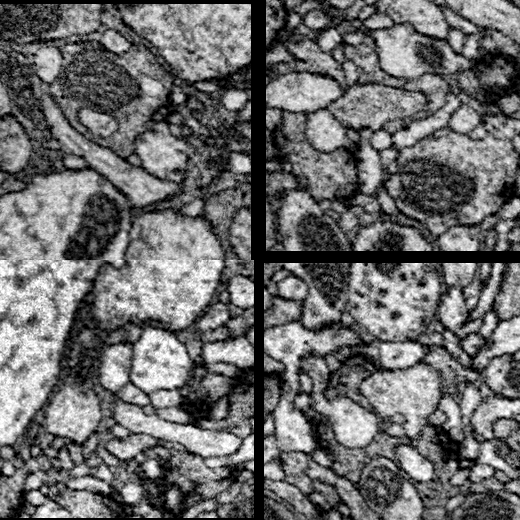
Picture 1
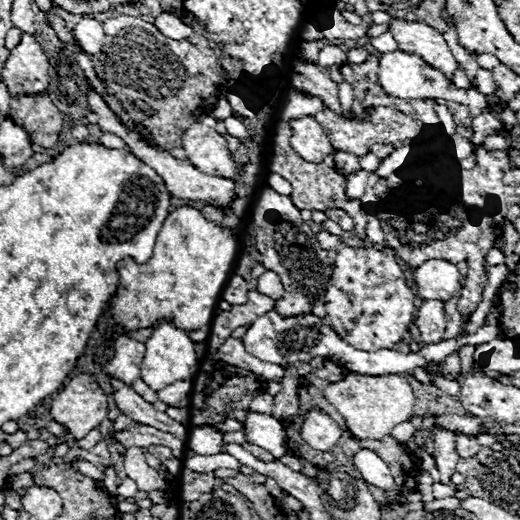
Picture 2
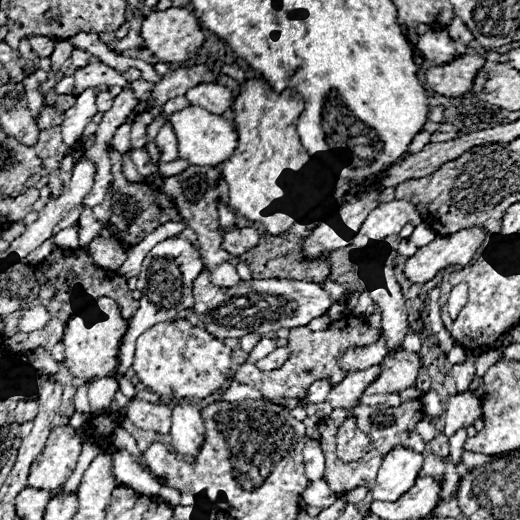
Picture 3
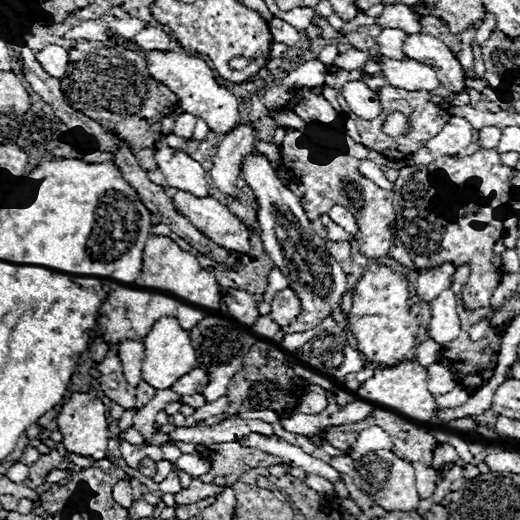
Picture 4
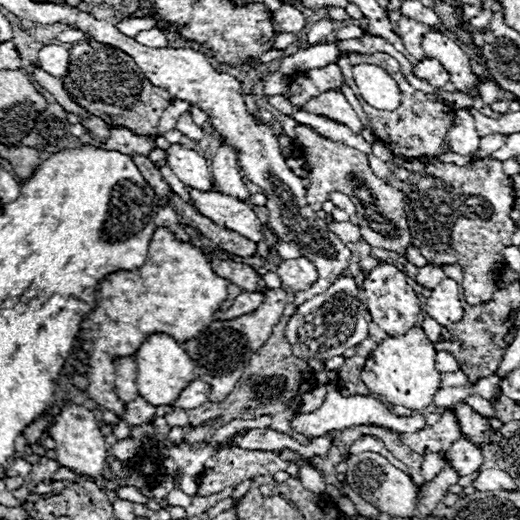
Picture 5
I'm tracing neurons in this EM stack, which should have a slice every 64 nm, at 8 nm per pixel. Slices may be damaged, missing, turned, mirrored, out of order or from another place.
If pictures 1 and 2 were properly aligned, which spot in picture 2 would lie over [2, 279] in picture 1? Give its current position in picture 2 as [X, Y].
[26, 258]

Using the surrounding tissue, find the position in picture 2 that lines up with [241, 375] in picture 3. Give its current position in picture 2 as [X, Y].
[362, 242]

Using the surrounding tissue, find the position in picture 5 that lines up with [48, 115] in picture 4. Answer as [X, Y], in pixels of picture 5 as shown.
[54, 111]

